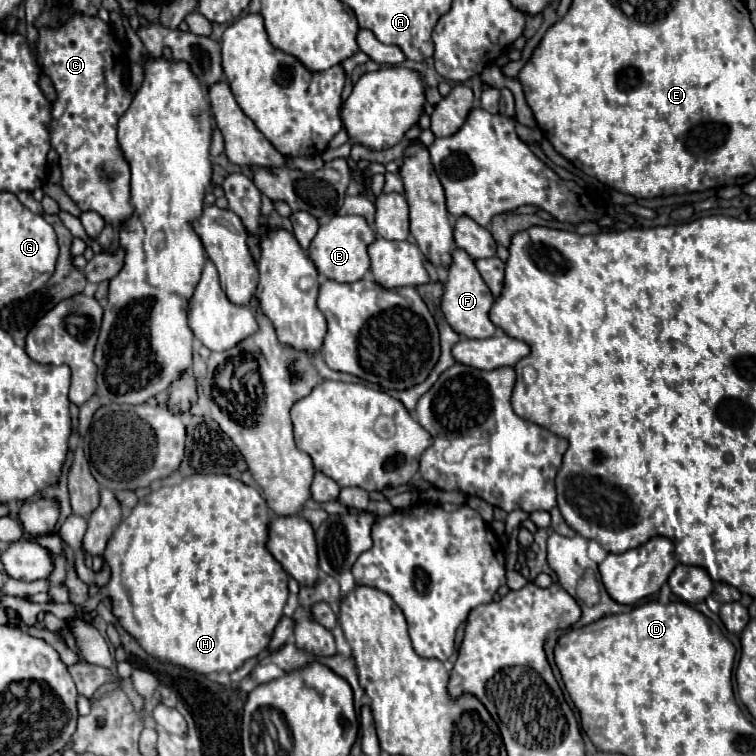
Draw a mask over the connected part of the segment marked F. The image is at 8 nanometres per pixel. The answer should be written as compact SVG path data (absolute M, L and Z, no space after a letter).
M453 250L451 252L451 264L449 264L449 276L443 284L443 296L441 296L441 310L445 314L447 324L465 338L491 338L495 334L495 324L489 320L489 310L493 306L493 294L485 286L481 274L475 268L473 258L465 254L465 250Z

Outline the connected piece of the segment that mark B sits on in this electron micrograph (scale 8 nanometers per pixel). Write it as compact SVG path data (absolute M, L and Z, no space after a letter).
M333 216L329 224L319 228L307 254L313 260L317 272L323 274L325 278L335 280L335 282L357 282L369 270L367 246L373 240L375 236L369 224L361 216Z

